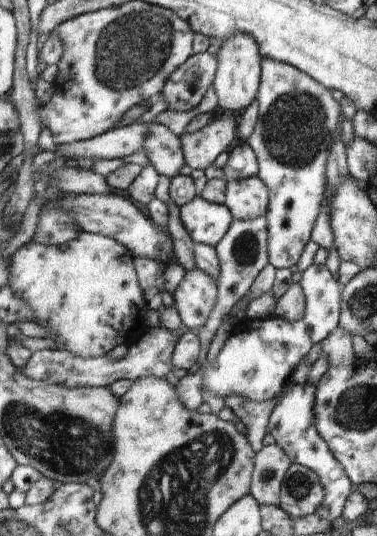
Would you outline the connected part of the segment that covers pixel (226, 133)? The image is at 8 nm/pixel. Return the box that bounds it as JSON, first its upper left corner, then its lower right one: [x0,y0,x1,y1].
[180,116,237,170]

